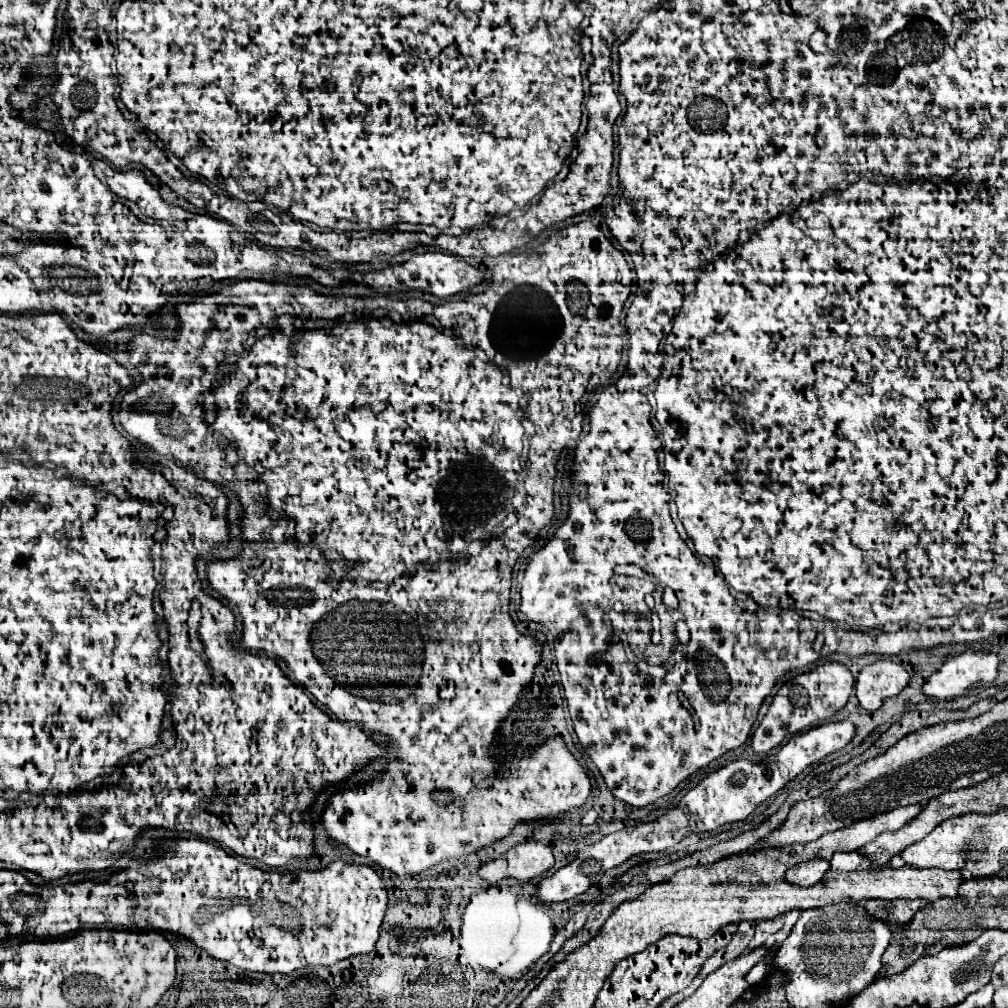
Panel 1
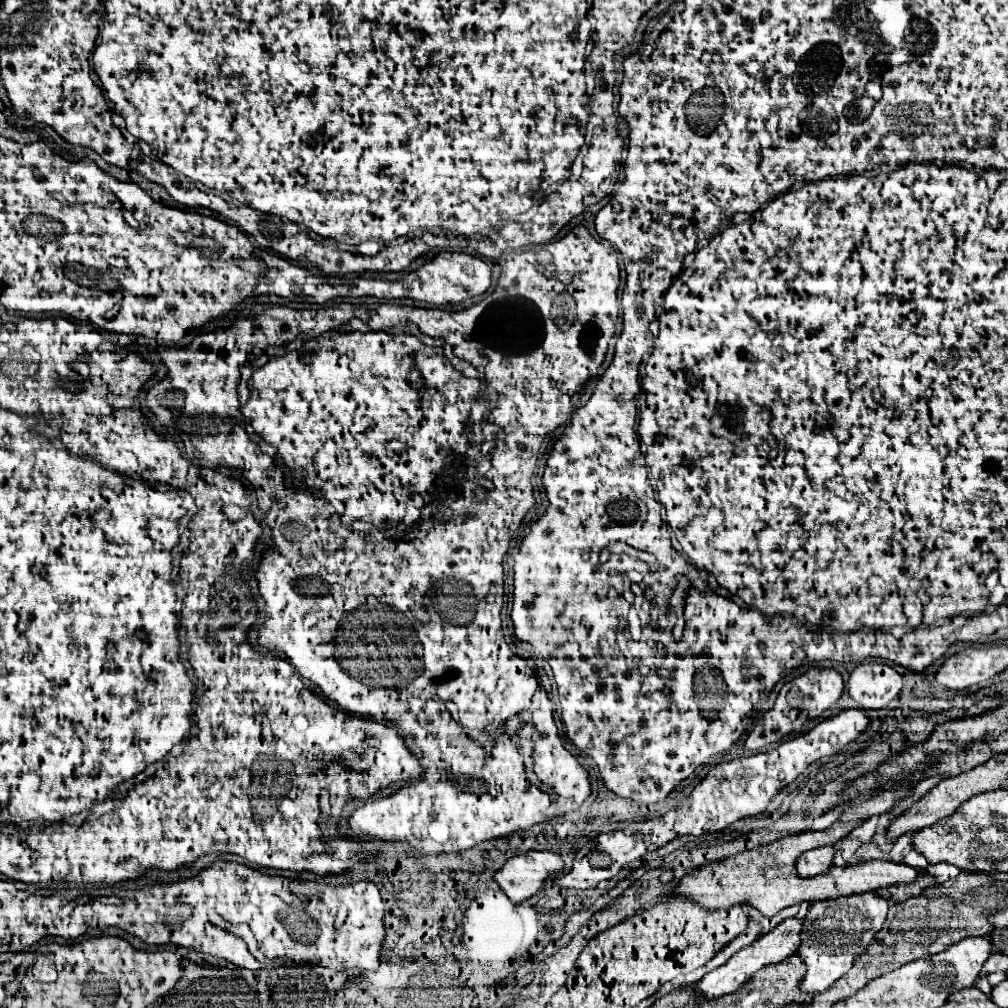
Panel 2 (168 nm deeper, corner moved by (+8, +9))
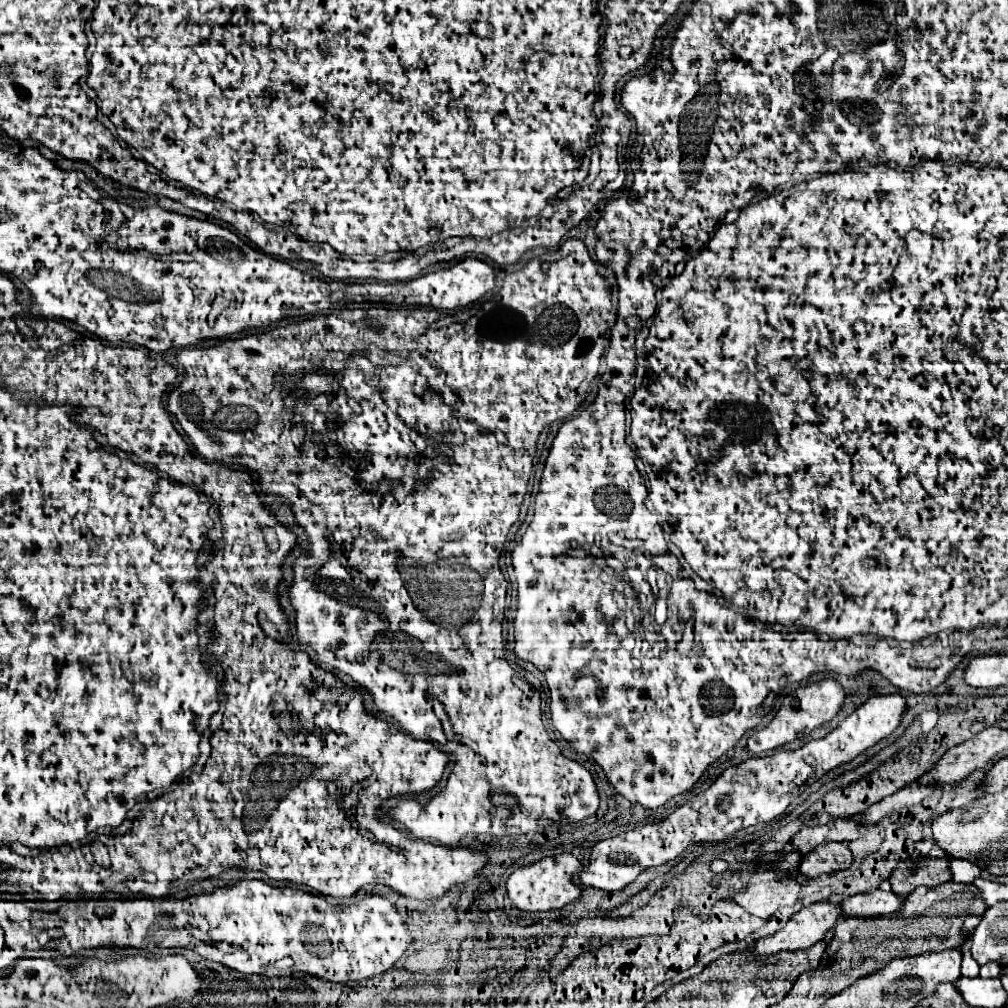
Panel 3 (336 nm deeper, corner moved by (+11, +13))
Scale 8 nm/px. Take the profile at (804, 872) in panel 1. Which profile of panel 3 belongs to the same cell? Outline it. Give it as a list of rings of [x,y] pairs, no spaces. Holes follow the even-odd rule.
[[[827,842],[827,846],[817,846],[811,854],[803,856],[799,872],[807,878],[815,878],[819,874],[829,874],[833,870],[849,868],[851,852],[843,842]]]

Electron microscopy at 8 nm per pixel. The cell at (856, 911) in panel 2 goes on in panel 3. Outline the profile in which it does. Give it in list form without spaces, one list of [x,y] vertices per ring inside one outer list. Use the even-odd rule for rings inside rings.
[[[877,888],[873,892],[855,894],[843,900],[839,906],[843,906],[843,914],[861,914],[861,918],[877,918],[899,910],[903,906],[903,898],[889,890]]]

